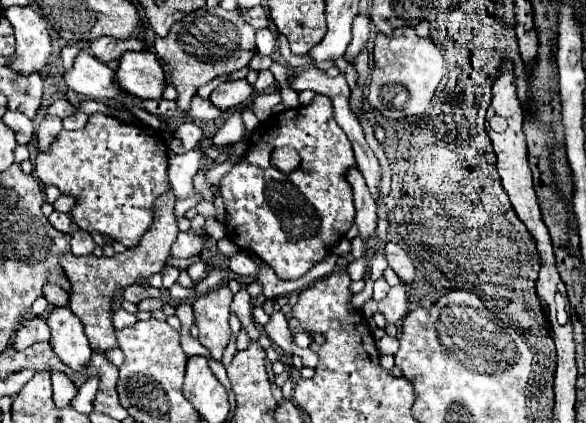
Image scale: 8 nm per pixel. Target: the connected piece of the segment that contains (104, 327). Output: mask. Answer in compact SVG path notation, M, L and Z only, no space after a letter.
M168 192L168 194L162 194L160 198L156 198L156 202L154 202L154 224L140 238L138 246L130 248L130 252L124 250L122 254L114 254L112 258L108 258L108 256L96 258L94 254L78 258L70 252L62 256L60 264L62 264L66 276L70 278L70 284L72 284L70 310L82 320L84 334L88 336L90 346L94 350L108 352L108 350L118 346L116 334L114 334L116 330L112 326L114 294L132 286L132 284L148 286L148 278L156 272L162 272L164 260L170 254L170 246L174 244L176 234L178 234L178 224L176 224L176 218L174 218L174 194Z

